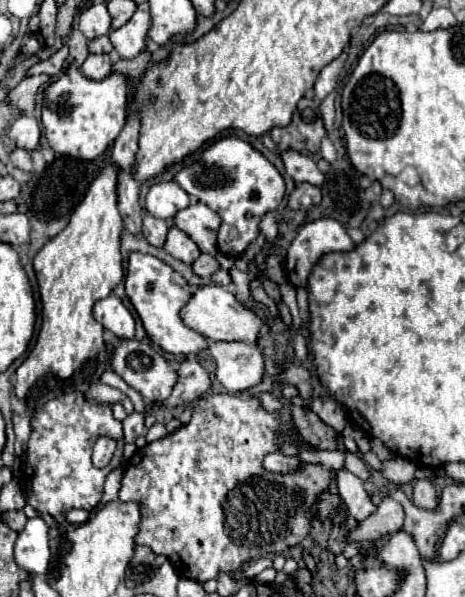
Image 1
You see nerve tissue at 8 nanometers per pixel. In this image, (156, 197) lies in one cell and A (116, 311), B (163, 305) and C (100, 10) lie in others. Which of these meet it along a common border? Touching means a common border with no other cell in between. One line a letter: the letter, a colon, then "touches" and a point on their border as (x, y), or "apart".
A: apart
B: apart
C: apart

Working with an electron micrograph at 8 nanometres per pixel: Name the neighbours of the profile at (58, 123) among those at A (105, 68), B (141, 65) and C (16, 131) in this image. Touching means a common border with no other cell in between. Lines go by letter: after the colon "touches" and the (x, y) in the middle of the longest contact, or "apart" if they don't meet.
A: touches (93, 79)
B: touches (122, 74)
C: touches (41, 127)

